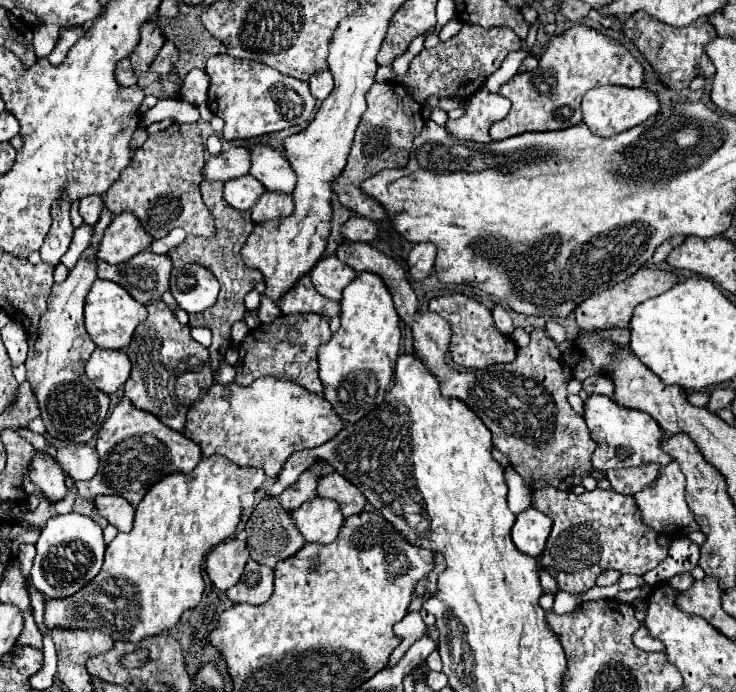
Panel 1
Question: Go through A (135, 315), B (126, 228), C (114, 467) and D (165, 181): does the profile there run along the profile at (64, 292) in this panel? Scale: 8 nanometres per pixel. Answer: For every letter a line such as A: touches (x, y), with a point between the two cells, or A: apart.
A: touches (83, 316)
B: touches (101, 238)
C: touches (102, 425)
D: touches (108, 209)

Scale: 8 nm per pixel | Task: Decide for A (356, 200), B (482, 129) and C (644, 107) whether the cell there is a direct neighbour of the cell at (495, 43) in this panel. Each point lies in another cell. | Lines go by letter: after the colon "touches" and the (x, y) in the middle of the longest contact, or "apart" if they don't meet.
A: touches (408, 92)
B: touches (475, 92)
C: apart

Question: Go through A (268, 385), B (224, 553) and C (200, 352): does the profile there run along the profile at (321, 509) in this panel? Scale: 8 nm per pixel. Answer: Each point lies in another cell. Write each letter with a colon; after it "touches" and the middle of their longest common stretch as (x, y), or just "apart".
A: apart
B: apart
C: apart

